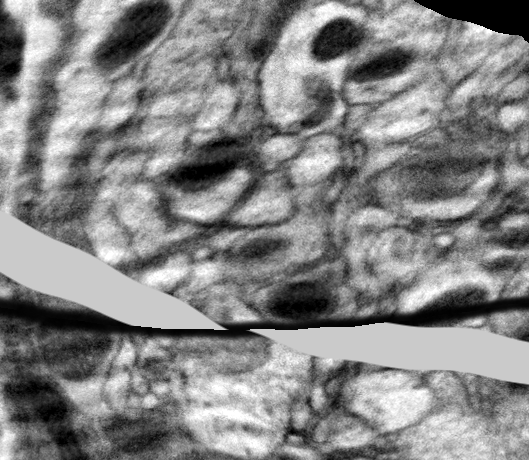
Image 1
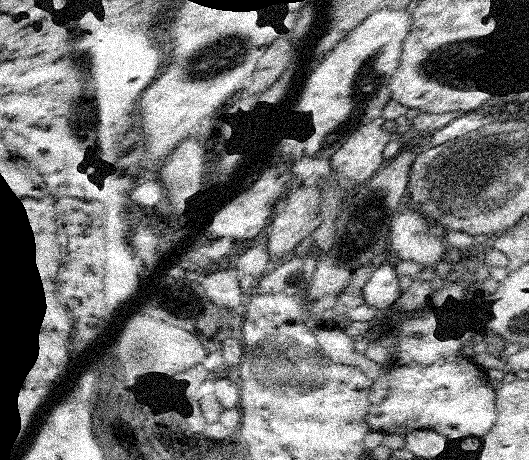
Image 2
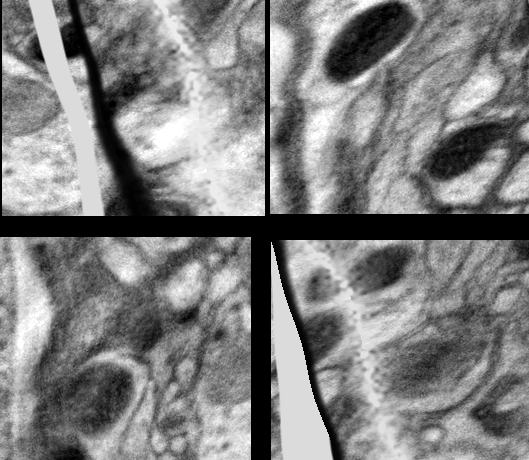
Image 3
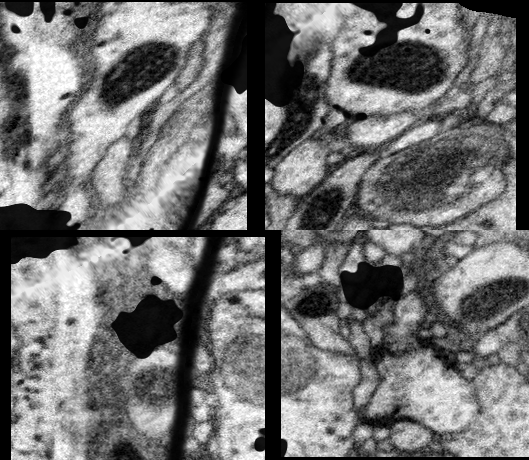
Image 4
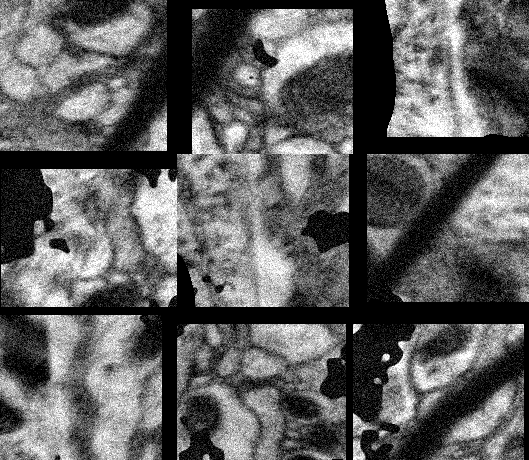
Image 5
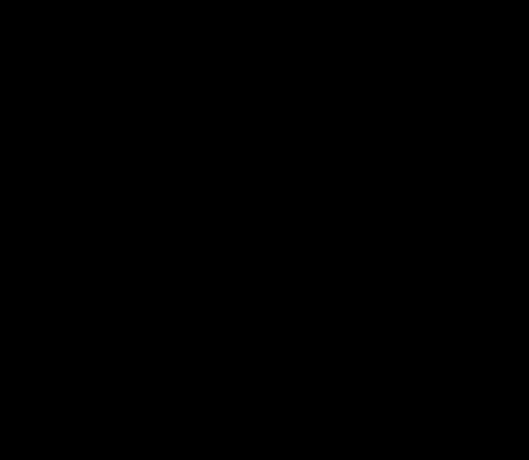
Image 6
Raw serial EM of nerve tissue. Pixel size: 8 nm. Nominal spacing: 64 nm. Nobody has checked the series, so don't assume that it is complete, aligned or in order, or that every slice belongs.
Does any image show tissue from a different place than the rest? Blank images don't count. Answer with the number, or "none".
none

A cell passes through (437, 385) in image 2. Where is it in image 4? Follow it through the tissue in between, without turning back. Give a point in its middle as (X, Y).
(418, 384)

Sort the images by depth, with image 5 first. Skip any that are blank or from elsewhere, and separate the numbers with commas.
5, 1, 3, 4, 2

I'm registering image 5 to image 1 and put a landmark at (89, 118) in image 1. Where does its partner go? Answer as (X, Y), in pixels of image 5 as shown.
(128, 421)

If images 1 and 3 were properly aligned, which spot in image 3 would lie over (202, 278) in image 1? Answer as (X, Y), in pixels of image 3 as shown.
(222, 287)

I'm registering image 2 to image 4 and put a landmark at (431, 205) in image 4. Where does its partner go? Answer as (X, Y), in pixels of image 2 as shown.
(482, 208)

